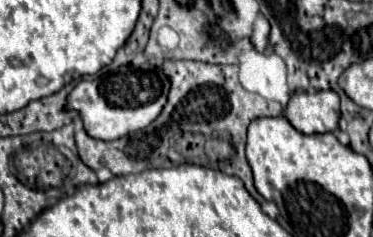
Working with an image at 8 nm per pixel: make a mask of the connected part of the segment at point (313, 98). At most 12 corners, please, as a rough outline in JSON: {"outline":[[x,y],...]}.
{"outline":[[339,95],[291,97],[285,117],[301,133],[339,129]]}

